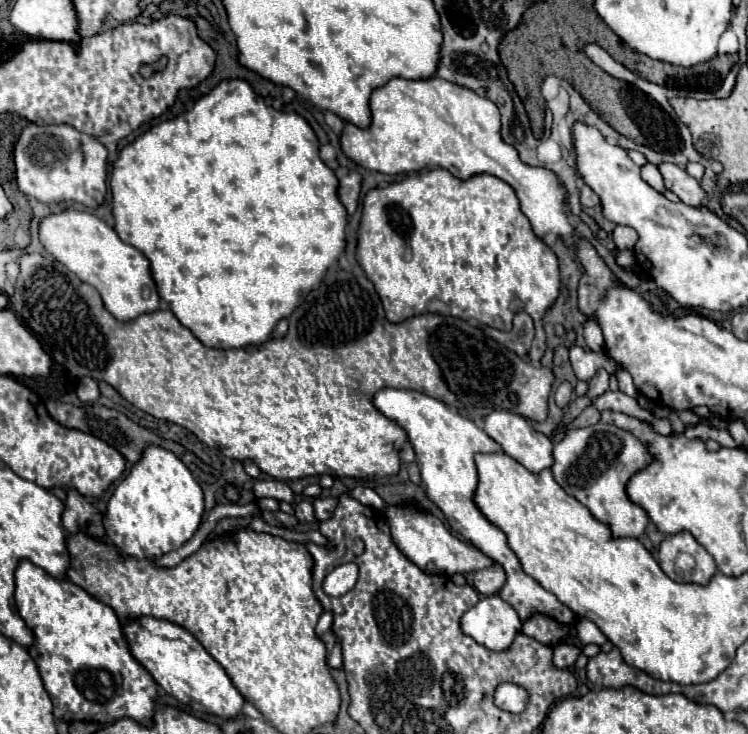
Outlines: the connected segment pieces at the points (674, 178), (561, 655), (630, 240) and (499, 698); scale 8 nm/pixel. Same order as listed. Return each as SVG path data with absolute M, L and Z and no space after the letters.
M670 162L658 164L658 170L664 178L664 186L668 190L672 190L684 204L702 208L702 200L706 200L706 194L700 188L698 180L694 180L684 168L680 168L676 164L670 164Z
M562 642L554 648L554 664L558 668L570 668L576 662L576 658L580 656L580 652L582 652L580 646L570 644L570 642Z
M616 226L614 234L612 234L612 240L614 240L614 244L616 244L618 250L624 250L624 248L632 250L634 244L636 244L636 240L638 240L638 234L630 226Z
M502 682L494 690L494 704L506 712L518 714L524 710L524 702L518 696L518 686L514 682Z

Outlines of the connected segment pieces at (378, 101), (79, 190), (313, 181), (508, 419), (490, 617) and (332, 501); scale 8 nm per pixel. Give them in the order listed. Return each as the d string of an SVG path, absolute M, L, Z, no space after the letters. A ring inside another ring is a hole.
M396 76L372 92L370 112L372 122L368 128L346 122L340 134L344 154L356 164L382 174L402 174L436 168L440 162L448 166L446 162L450 162L450 172L462 180L482 172L498 176L514 188L522 212L540 238L552 232L564 242L574 240L572 226L564 214L564 188L558 184L556 174L524 164L516 148L502 142L500 114L488 98L438 76L424 80Z
M28 124L14 146L16 182L26 196L34 196L40 202L64 202L74 200L88 208L102 204L106 194L106 148L86 134L68 124L36 126ZM86 142L86 152L82 150Z
M222 80L212 92L196 100L196 104L188 112L160 122L140 134L134 142L126 144L120 150L110 176L112 216L118 238L138 248L150 260L150 272L160 298L170 306L180 324L186 326L204 346L210 348L242 348L266 342L272 336L276 322L280 318L288 318L294 308L304 300L304 296L322 282L324 272L330 266L338 264L338 256L346 246L346 208L338 202L336 188L338 178L320 160L318 142L310 124L294 112L280 112L266 106L262 96L258 96L246 80Z
M494 410L484 416L484 432L500 444L500 448L530 472L552 466L552 442L532 428L528 420L514 412Z
M498 594L484 596L462 616L464 634L490 650L506 650L516 632L522 630L522 620L516 610Z
M314 498L312 506L314 506L314 516L316 516L316 520L318 520L318 522L320 522L320 520L328 520L328 518L332 516L336 504L338 504L336 498Z

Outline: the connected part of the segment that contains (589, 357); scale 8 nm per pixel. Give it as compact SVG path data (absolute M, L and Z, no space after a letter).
M578 346L570 348L570 362L572 362L574 374L578 380L590 380L594 376L594 372L602 366L606 366L606 370L610 374L619 369L619 365L606 354L596 354L586 348L578 348Z

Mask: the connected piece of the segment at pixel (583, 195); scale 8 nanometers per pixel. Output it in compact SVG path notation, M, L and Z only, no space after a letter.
M582 184L578 190L580 190L580 204L582 204L584 208L592 208L592 206L598 204L598 196L596 196L586 184Z

